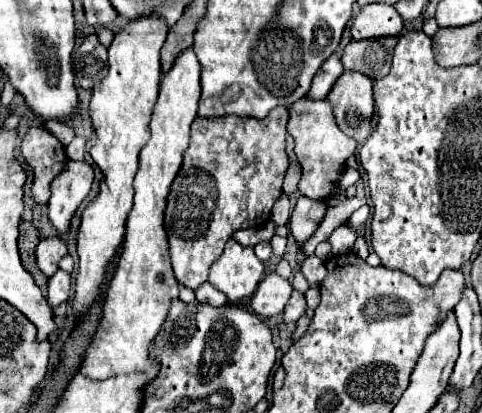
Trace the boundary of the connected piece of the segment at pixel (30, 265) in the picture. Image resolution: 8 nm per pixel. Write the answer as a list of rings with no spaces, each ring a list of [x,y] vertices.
[[[20,223],[20,237],[18,237],[18,247],[20,247],[20,257],[22,257],[22,265],[28,273],[34,275],[34,281],[44,287],[46,285],[46,277],[44,273],[38,271],[36,267],[36,245],[38,245],[40,237],[38,237],[38,231],[34,229],[32,223]]]

